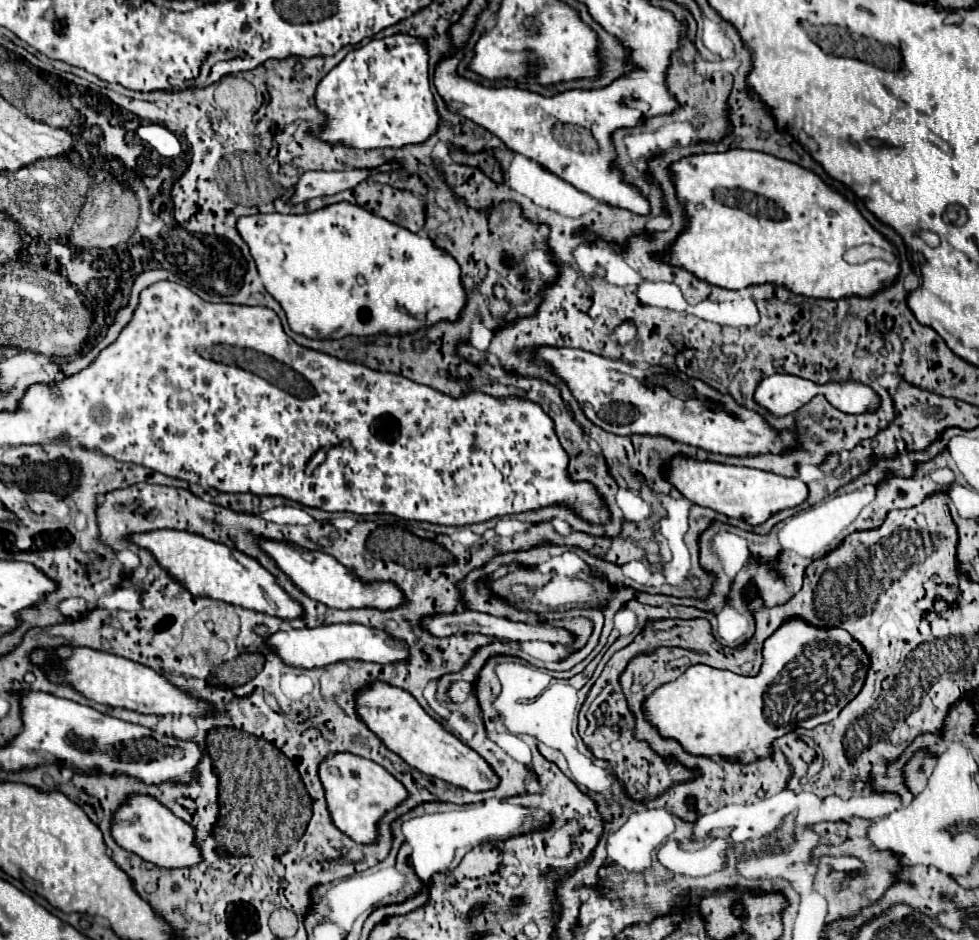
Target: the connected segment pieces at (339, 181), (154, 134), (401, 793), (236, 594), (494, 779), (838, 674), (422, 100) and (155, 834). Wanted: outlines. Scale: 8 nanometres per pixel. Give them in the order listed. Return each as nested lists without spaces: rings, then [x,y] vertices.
[[[346,168],[342,172],[304,172],[300,180],[294,186],[294,194],[288,200],[288,204],[300,204],[308,202],[310,198],[320,198],[320,196],[334,196],[342,190],[350,190],[362,180],[366,180],[374,170],[356,170],[356,168]]]
[[[144,124],[138,128],[138,136],[156,148],[156,152],[164,158],[176,160],[180,156],[180,142],[178,138],[160,124]]]
[[[348,752],[326,758],[320,764],[320,780],[326,790],[328,810],[334,824],[358,844],[376,844],[380,818],[408,798],[404,784],[400,784],[388,770],[372,760]]]
[[[156,530],[148,534],[134,534],[132,542],[136,542],[142,548],[148,548],[158,560],[158,564],[164,570],[168,570],[180,584],[184,584],[194,596],[216,598],[282,620],[294,620],[304,616],[302,604],[292,600],[292,596],[288,596],[284,588],[276,584],[276,576],[272,576],[260,562],[252,560],[238,548],[228,548],[226,544],[212,542],[204,536],[178,530]]]
[[[374,682],[358,694],[356,708],[366,726],[412,768],[428,776],[440,778],[452,786],[466,788],[470,792],[494,790],[500,784],[500,778],[480,754],[476,754],[452,732],[448,732],[440,722],[428,716],[426,710],[416,702],[416,698],[404,692],[402,688],[394,688],[384,682]]]
[[[788,620],[764,642],[764,664],[758,676],[738,676],[734,672],[716,670],[704,664],[690,666],[680,678],[660,686],[644,700],[644,714],[658,726],[664,738],[676,738],[686,752],[704,756],[724,756],[740,762],[754,762],[772,752],[772,742],[798,724],[816,728],[834,720],[840,710],[862,690],[870,668],[864,648],[842,628],[820,630],[802,620]]]
[[[394,34],[382,40],[370,40],[368,44],[354,48],[346,58],[330,70],[314,92],[316,108],[324,114],[324,126],[316,134],[326,144],[340,144],[348,148],[402,148],[408,144],[422,144],[436,134],[440,114],[434,104],[434,96],[428,80],[428,46],[422,38],[408,34]]]
[[[144,794],[130,796],[126,804],[120,806],[120,810],[114,814],[112,836],[122,848],[138,854],[142,860],[152,862],[158,868],[190,868],[204,860],[202,848],[196,842],[196,828],[174,816],[158,800]]]

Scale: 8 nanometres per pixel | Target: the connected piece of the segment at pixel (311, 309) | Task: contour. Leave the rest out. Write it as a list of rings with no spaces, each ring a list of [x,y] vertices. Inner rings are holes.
[[[340,202],[310,214],[258,214],[258,216],[244,216],[238,220],[238,232],[244,238],[244,242],[250,246],[250,254],[258,266],[260,278],[266,286],[266,290],[280,302],[280,306],[286,312],[288,324],[292,328],[292,332],[296,334],[304,334],[306,338],[314,338],[314,340],[340,340],[344,336],[378,336],[378,334],[386,334],[386,336],[406,336],[418,330],[426,330],[438,322],[456,322],[468,302],[468,294],[466,288],[462,286],[462,278],[460,278],[460,264],[448,256],[448,252],[444,252],[442,248],[438,248],[426,234],[414,234],[408,232],[406,228],[400,228],[398,224],[392,224],[376,214],[370,214],[368,210],[348,204],[348,202]]]

